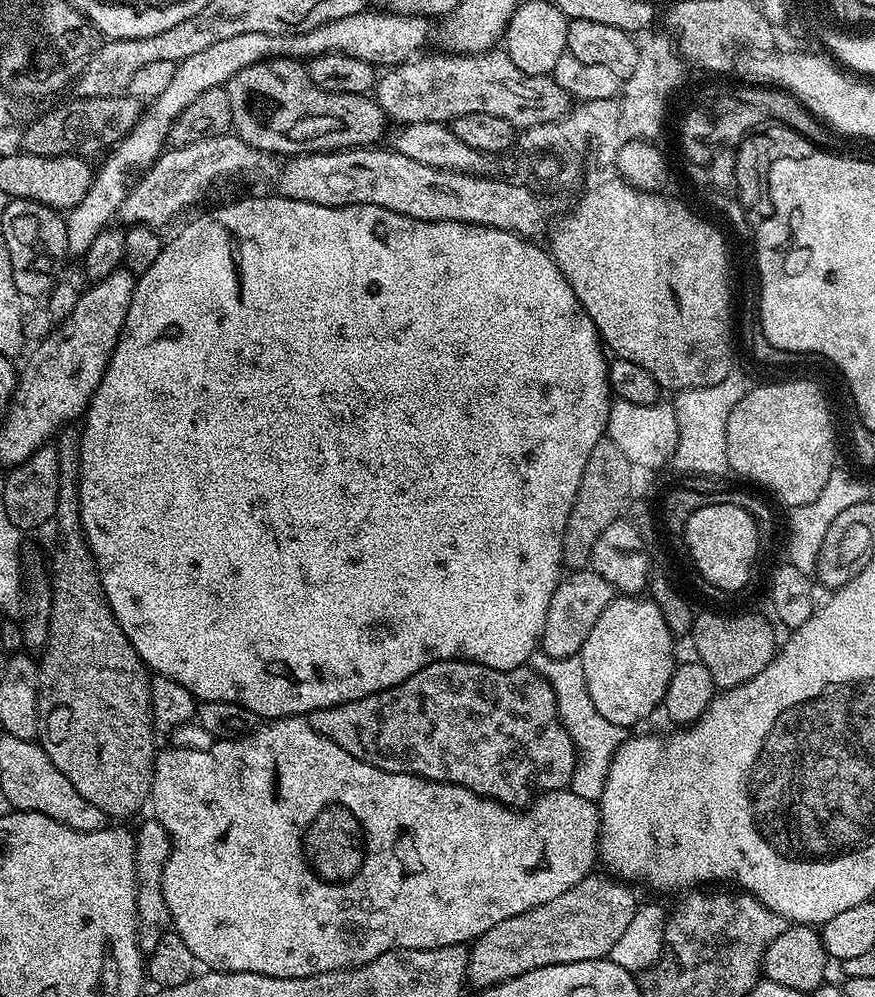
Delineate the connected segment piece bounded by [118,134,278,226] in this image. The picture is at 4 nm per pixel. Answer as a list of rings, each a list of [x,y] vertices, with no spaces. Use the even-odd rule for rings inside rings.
[[[225,134],[206,138],[202,142],[187,144],[181,148],[172,146],[161,152],[160,156],[146,169],[138,179],[129,187],[125,201],[122,202],[118,213],[119,219],[124,219],[125,225],[147,224],[149,226],[160,226],[156,224],[168,224],[179,212],[187,210],[191,204],[196,204],[204,196],[204,191],[211,184],[216,184],[219,180],[224,180],[227,176],[252,176],[257,172],[260,176],[271,177],[277,171],[278,164],[267,152],[259,152],[246,142],[242,142],[235,134]]]

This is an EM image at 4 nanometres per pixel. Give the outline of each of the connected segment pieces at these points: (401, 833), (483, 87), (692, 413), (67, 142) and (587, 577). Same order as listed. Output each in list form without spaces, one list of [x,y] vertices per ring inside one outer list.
[[[283,716],[280,720],[268,720],[261,723],[256,731],[249,736],[238,736],[230,740],[216,740],[213,743],[212,752],[207,752],[204,748],[168,748],[157,751],[156,765],[154,766],[154,778],[152,779],[152,795],[150,797],[150,808],[153,808],[155,819],[166,826],[166,830],[172,839],[172,853],[162,870],[162,894],[166,898],[166,906],[170,910],[172,919],[171,927],[190,946],[190,954],[205,969],[218,972],[253,972],[254,974],[274,974],[274,978],[302,978],[310,974],[318,974],[326,970],[342,970],[343,968],[357,968],[360,964],[370,962],[378,958],[383,952],[390,951],[391,948],[409,948],[410,950],[430,950],[431,948],[441,948],[442,946],[465,946],[471,945],[472,941],[477,940],[490,926],[498,926],[498,922],[506,922],[506,918],[514,918],[514,914],[522,914],[534,906],[542,906],[542,902],[551,902],[558,898],[558,894],[566,894],[570,886],[578,886],[582,878],[586,878],[593,871],[592,867],[598,864],[598,849],[600,847],[600,810],[593,801],[582,798],[570,790],[559,792],[545,792],[533,799],[530,806],[523,810],[507,804],[500,804],[497,800],[487,800],[485,796],[474,794],[470,790],[461,787],[460,784],[443,784],[437,780],[427,780],[421,776],[413,776],[411,772],[387,772],[378,766],[370,766],[354,754],[346,754],[342,746],[330,742],[322,734],[318,734],[308,725],[304,716]]]
[[[489,50],[472,55],[441,54],[442,56],[417,55],[411,60],[404,61],[387,69],[388,72],[379,77],[374,89],[376,105],[384,111],[389,121],[397,125],[417,124],[418,122],[434,122],[443,124],[451,122],[457,116],[466,114],[494,114],[494,118],[506,118],[518,130],[542,126],[546,122],[556,122],[567,116],[574,107],[572,95],[558,82],[554,82],[551,75],[535,76],[526,74],[514,66],[507,51]]]
[[[739,370],[728,372],[718,383],[702,388],[681,389],[672,400],[675,420],[678,422],[679,442],[672,459],[673,466],[684,472],[704,476],[720,476],[729,471],[726,454],[726,424],[734,406],[750,387]]]
[[[131,94],[119,96],[82,96],[72,98],[69,104],[60,104],[45,116],[37,115],[23,129],[19,147],[39,156],[66,156],[72,153],[89,154],[99,148],[111,149],[135,126],[142,111],[141,101]]]
[[[591,570],[569,571],[550,598],[539,647],[550,654],[550,658],[579,656],[580,647],[586,642],[586,634],[594,630],[594,622],[602,618],[602,610],[606,610],[606,606],[610,606],[617,595],[616,589],[606,582],[606,578],[602,578],[602,574]]]

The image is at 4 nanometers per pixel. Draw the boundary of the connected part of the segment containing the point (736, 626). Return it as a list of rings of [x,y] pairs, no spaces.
[[[704,612],[701,616],[699,613],[693,619],[690,641],[692,640],[692,648],[696,651],[695,659],[702,666],[706,666],[706,670],[710,670],[710,678],[716,684],[717,689],[740,688],[746,682],[750,682],[750,678],[766,670],[766,666],[775,658],[778,651],[776,632],[772,629],[773,621],[769,620],[764,616],[759,616],[756,612],[744,612],[741,616],[723,616],[720,612]]]

